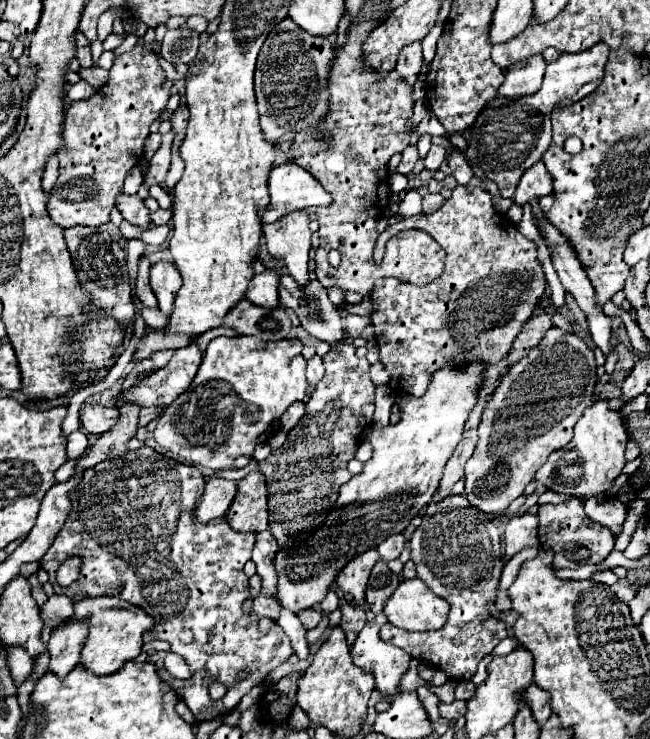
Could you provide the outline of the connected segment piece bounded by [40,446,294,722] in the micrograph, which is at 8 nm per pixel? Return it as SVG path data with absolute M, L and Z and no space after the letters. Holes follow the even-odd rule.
M144 446L136 452L128 452L118 460L106 460L88 468L82 474L80 484L70 492L72 512L56 534L54 544L40 560L40 566L50 574L50 582L56 594L66 594L74 600L96 598L96 596L118 596L138 608L144 608L146 614L154 618L154 628L146 632L144 638L150 640L168 640L172 644L172 652L180 654L192 670L190 680L170 680L170 686L176 690L182 702L192 710L198 722L214 720L218 716L226 716L234 710L240 698L250 692L250 688L258 682L258 676L266 676L272 668L288 662L294 654L288 636L280 626L272 626L270 632L262 634L258 630L258 618L278 620L278 602L266 596L254 598L254 616L244 612L244 600L250 598L248 576L244 574L244 564L252 556L252 546L256 534L236 532L230 528L228 518L216 518L208 524L200 524L194 520L196 504L204 492L204 476L196 466L188 466L176 460L170 460L156 450ZM72 556L82 558L82 570L76 582L68 588L58 586L56 570L58 566ZM242 670L250 670L250 676L236 684L236 676ZM220 680L230 690L222 700L212 700L208 694L208 686Z

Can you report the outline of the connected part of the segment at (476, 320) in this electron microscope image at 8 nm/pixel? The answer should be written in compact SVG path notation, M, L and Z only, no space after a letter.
M458 186L452 196L442 204L440 210L432 214L418 214L404 218L392 226L388 226L376 240L374 248L374 262L380 262L384 256L384 244L400 230L418 228L430 234L440 248L446 252L444 272L426 286L412 286L396 278L380 278L372 288L372 326L376 330L376 342L380 350L380 360L384 366L412 366L412 376L406 378L392 378L390 388L398 392L406 392L412 396L422 396L430 384L432 374L444 362L470 362L470 360L484 360L486 366L500 362L520 328L528 322L534 306L540 302L546 290L546 276L542 264L536 254L536 244L522 236L516 226L506 220L506 216L498 214L492 206L492 196L482 188L468 190L466 186Z

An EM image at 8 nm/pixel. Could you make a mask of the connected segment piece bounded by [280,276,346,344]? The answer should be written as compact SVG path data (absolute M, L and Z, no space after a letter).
M282 276L280 302L286 308L294 310L300 324L310 336L328 344L344 340L346 328L342 316L318 280L310 280L306 286L298 286L292 276Z

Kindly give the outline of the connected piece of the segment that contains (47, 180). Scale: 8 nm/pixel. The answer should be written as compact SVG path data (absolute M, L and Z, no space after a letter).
M50 156L50 160L46 162L46 168L44 168L44 176L42 176L42 188L44 192L50 192L58 180L58 158L56 156Z

